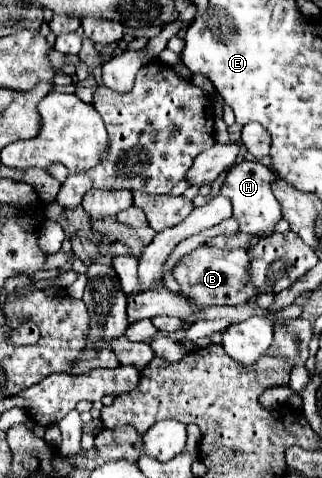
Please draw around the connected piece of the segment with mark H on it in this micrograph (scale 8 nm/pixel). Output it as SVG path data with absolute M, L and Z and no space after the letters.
M242 161L228 171L228 177L226 177L220 193L232 201L234 217L240 223L240 231L256 235L256 237L266 237L266 235L274 233L276 223L282 219L278 201L270 189L270 183L274 181L274 177L276 175L268 167L264 167L260 163L252 163L252 161Z

